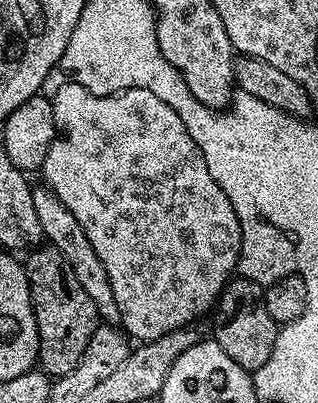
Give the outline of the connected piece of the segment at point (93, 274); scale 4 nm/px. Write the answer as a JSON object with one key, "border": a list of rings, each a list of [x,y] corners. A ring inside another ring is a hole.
{"border":[[[37,187],[33,190],[35,199],[35,215],[39,215],[39,227],[44,240],[71,263],[71,271],[75,271],[75,279],[79,279],[83,291],[91,295],[91,303],[95,303],[98,318],[106,325],[120,326],[119,303],[115,303],[115,291],[111,291],[111,279],[107,279],[107,267],[103,267],[103,259],[95,255],[95,247],[91,247],[91,239],[87,239],[87,231],[79,227],[79,219],[59,203],[59,199],[47,187]]]}

